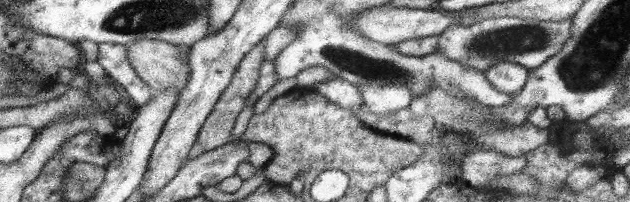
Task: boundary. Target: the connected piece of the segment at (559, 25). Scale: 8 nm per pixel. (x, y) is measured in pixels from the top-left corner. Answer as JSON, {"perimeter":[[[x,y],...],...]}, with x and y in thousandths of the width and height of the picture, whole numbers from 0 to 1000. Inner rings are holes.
{"perimeter":[[[792,84],[768,94],[743,134],[717,119],[697,178],[695,243],[689,257],[702,257],[710,292],[732,312],[737,337],[752,337],[765,356],[797,302],[822,312],[848,351],[897,233],[898,203],[908,173],[905,134],[908,84],[889,104]]]}

